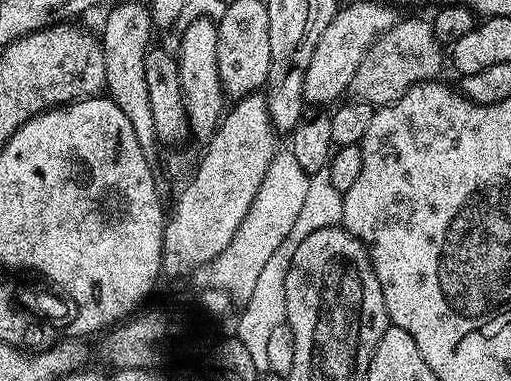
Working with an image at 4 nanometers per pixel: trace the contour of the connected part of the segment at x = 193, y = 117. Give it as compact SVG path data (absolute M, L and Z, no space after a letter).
M193 19L185 24L184 30L186 32L183 33L182 40L178 43L178 51L176 50L182 100L186 106L186 117L190 123L193 138L206 141L214 134L224 114L224 106L222 107L224 92L216 57L218 24L213 19Z

